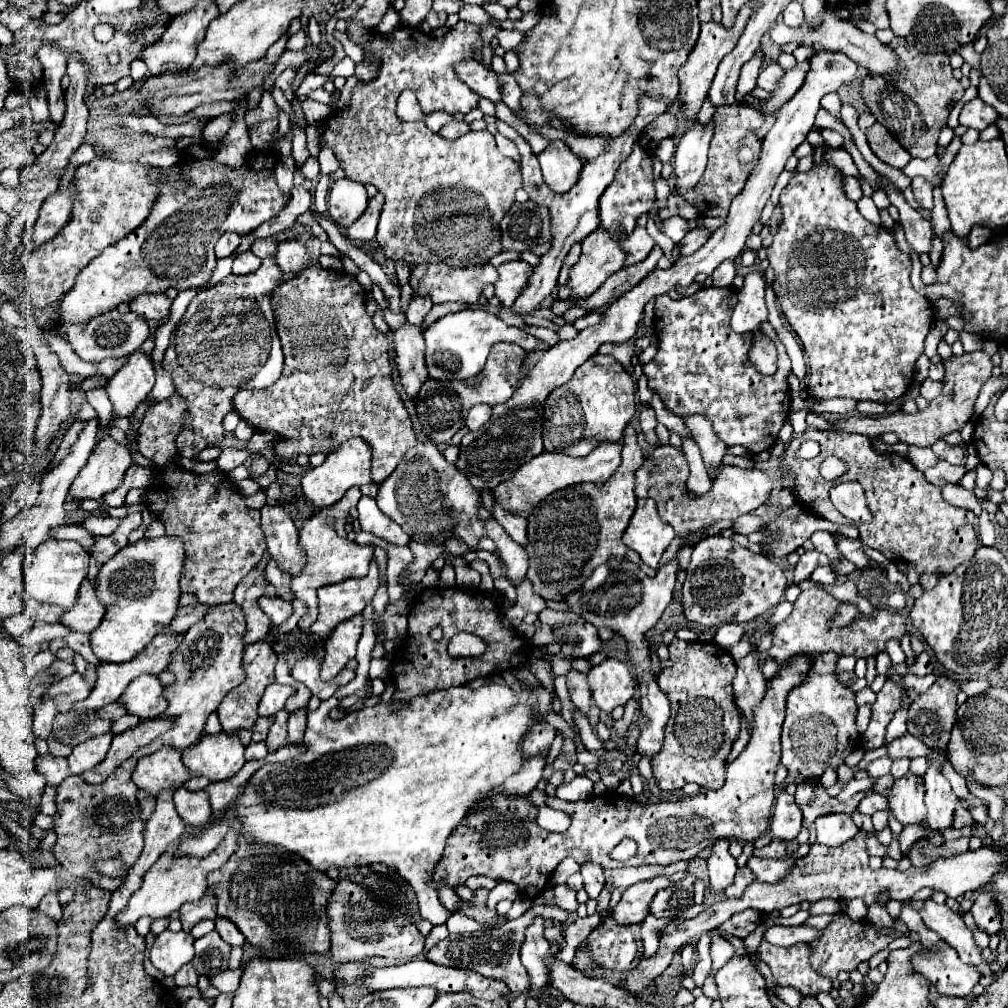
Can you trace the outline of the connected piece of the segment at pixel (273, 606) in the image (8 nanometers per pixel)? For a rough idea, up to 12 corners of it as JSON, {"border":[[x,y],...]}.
{"border":[[261,597],[259,607],[273,625],[285,623],[293,613],[283,599]]}

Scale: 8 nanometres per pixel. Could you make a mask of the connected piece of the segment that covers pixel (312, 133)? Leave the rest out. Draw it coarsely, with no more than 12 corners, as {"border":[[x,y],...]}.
{"border":[[310,125],[306,129],[306,144],[310,155],[319,155],[321,127]]}

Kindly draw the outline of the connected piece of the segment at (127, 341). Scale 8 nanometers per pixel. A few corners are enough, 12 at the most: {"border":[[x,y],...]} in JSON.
{"border":[[117,309],[71,325],[67,341],[89,363],[135,353],[147,319]]}

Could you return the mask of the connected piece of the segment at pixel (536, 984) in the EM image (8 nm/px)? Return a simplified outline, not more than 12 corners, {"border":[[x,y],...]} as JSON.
{"border":[[545,919],[525,929],[521,963],[527,967],[533,993],[547,987]]}

